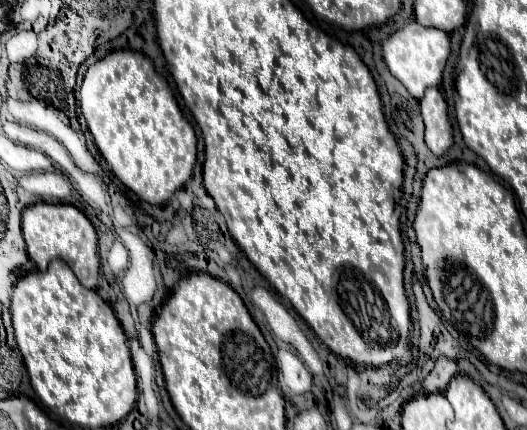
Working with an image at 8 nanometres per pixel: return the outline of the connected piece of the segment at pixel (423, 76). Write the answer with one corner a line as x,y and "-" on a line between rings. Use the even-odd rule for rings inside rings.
408,20
402,28
382,40
382,54
392,76
398,78
416,100
420,100
426,88
438,86
442,80
442,72
450,56
450,38
444,30
428,28
416,20

